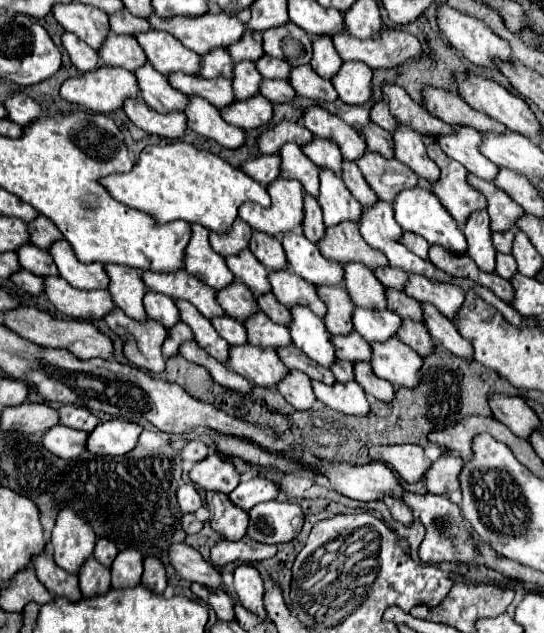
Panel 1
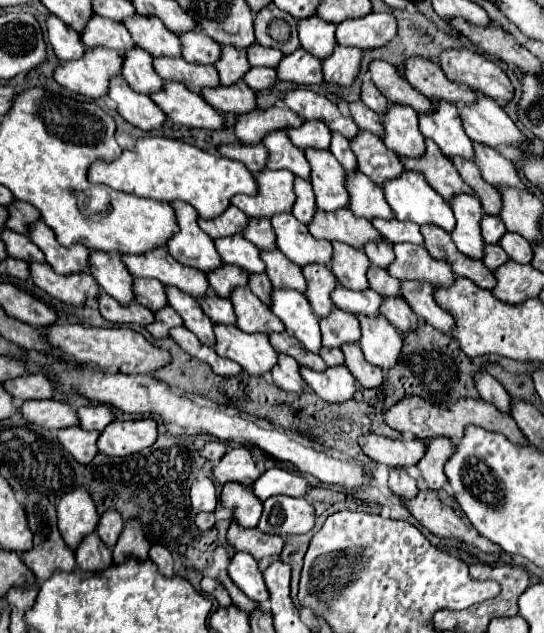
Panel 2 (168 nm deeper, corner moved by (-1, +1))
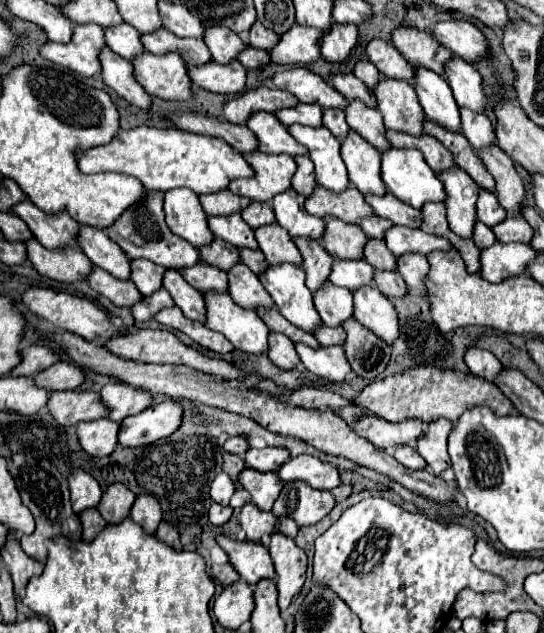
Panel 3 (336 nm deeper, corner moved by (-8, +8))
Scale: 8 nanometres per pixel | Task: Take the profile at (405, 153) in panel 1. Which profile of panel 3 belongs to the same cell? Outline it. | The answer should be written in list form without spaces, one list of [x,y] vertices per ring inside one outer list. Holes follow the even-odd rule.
[[[381,76],[375,86],[375,98],[387,130],[407,132],[413,136],[423,134],[421,126],[425,114],[411,84],[407,84],[405,80],[393,80]]]

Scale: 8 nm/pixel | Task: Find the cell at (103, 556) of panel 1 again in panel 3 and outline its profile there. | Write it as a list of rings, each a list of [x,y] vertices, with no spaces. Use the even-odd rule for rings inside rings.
[[[111,484],[105,492],[97,510],[105,518],[105,522],[121,522],[129,516],[129,510],[135,502],[135,494],[125,484]]]

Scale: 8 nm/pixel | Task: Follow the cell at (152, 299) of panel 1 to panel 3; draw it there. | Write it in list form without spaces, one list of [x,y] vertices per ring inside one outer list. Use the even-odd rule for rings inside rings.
[[[131,260],[131,280],[135,282],[137,290],[143,296],[151,296],[157,288],[161,288],[161,280],[163,280],[165,268],[161,268],[159,264],[153,264],[149,260]]]

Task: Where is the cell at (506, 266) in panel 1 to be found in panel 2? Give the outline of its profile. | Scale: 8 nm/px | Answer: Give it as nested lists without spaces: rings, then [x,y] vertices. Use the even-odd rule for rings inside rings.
[[[486,245],[486,255],[484,255],[482,263],[494,271],[494,269],[498,269],[502,263],[506,263],[508,259],[510,259],[510,257],[506,255],[506,251],[504,251],[500,245]]]

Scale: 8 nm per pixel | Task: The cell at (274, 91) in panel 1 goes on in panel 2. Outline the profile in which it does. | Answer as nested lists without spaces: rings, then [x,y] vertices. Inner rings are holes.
[[[252,67],[246,77],[244,77],[246,85],[252,87],[254,91],[266,91],[270,89],[276,81],[278,81],[278,75],[274,69],[266,69],[266,67]]]

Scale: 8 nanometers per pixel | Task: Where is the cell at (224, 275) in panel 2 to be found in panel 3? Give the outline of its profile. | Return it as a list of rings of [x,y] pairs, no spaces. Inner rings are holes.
[[[213,238],[211,244],[201,246],[199,256],[207,264],[217,266],[217,268],[221,268],[225,272],[227,272],[227,268],[233,268],[233,264],[239,262],[239,250],[233,248],[231,244],[227,244],[225,240],[221,240],[221,238]]]

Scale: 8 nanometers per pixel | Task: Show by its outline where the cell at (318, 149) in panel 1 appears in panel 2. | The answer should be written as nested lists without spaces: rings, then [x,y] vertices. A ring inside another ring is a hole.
[[[306,121],[304,127],[288,131],[290,141],[298,147],[298,149],[330,149],[330,129],[324,123],[318,121]]]

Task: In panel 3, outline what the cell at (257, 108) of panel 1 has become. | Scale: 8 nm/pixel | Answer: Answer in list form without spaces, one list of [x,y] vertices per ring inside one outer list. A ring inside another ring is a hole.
[[[209,60],[201,66],[189,66],[187,74],[193,84],[217,92],[217,94],[237,94],[245,88],[245,74],[247,70],[237,62],[231,60],[229,64],[217,64]]]

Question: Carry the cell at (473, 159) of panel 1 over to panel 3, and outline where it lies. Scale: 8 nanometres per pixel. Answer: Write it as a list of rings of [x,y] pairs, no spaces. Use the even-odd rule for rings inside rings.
[[[415,66],[413,80],[413,88],[417,92],[419,104],[423,106],[425,116],[445,128],[451,128],[451,132],[461,130],[459,106],[453,100],[447,80],[441,74],[429,72],[423,66]]]

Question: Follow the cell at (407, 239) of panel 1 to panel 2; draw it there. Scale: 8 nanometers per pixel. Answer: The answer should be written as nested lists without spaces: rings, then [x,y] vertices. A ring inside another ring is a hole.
[[[372,219],[372,225],[390,243],[414,243],[414,245],[422,245],[424,243],[420,227],[416,223],[402,223],[398,219],[392,219],[392,221]]]

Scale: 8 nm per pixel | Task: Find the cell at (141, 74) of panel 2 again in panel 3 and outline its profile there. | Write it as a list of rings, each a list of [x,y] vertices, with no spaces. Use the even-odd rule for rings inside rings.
[[[117,24],[111,28],[105,28],[105,44],[125,60],[137,58],[137,54],[143,52],[139,32],[131,24]]]

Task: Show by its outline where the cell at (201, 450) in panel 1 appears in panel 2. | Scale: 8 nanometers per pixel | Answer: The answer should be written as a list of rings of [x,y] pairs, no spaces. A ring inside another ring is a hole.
[[[212,441],[212,443],[206,443],[202,449],[200,449],[200,455],[208,461],[218,461],[222,455],[226,453],[226,445],[220,443],[220,441]]]

